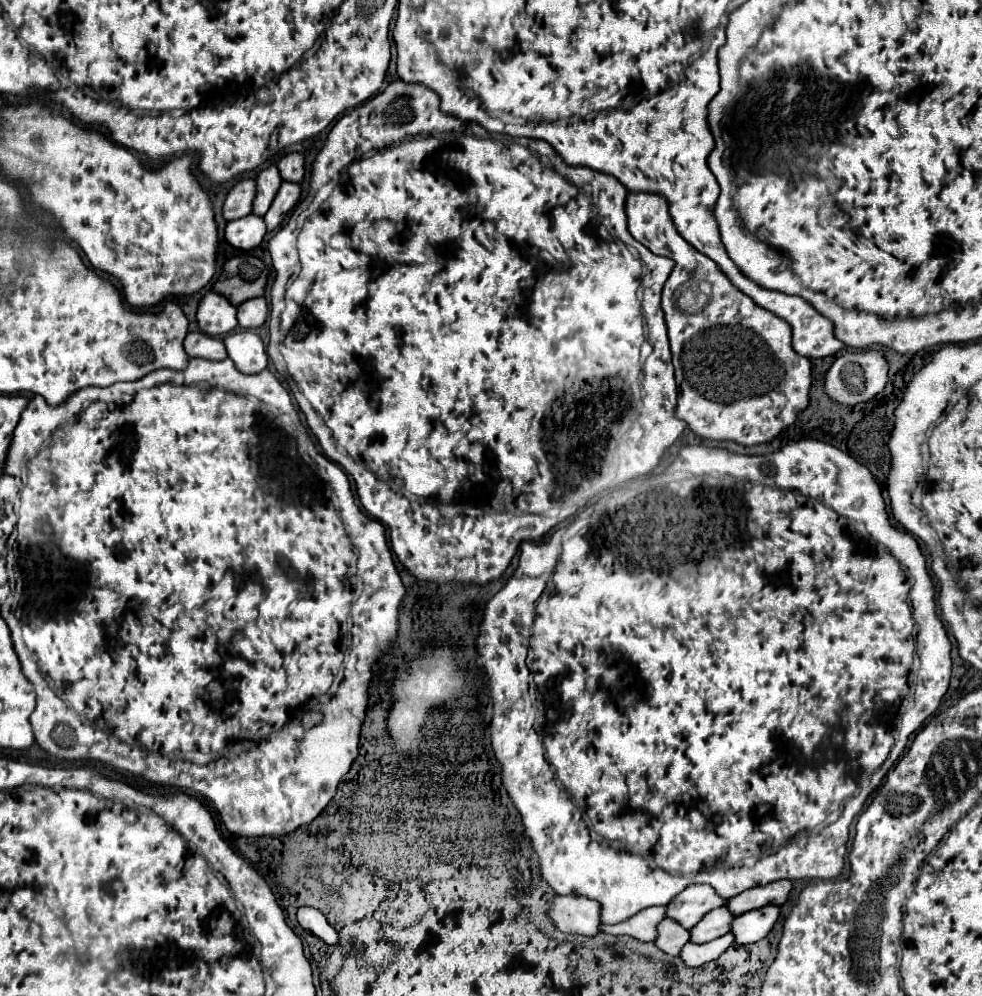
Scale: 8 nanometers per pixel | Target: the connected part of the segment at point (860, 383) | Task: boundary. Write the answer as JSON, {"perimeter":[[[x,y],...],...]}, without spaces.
{"perimeter":[[[858,351],[858,353],[844,353],[840,355],[832,367],[824,375],[824,393],[840,403],[854,407],[878,395],[888,381],[888,363],[880,351]]]}

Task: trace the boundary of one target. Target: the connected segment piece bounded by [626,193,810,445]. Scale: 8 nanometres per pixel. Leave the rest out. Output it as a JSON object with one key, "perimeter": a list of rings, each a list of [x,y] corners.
{"perimeter":[[[628,193],[626,217],[628,231],[636,241],[646,245],[652,253],[676,261],[676,267],[670,273],[662,291],[662,311],[672,347],[676,383],[680,389],[676,415],[682,421],[686,421],[696,435],[704,439],[736,441],[740,445],[758,445],[772,441],[780,431],[784,431],[788,425],[796,421],[802,409],[806,409],[810,393],[810,361],[794,353],[790,345],[790,325],[774,313],[758,307],[748,295],[744,295],[730,283],[730,279],[718,269],[718,265],[712,259],[708,259],[700,251],[696,251],[688,241],[684,241],[674,227],[666,199],[662,199],[660,195]]]}

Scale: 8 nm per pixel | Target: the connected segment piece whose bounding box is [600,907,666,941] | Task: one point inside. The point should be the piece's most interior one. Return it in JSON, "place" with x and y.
{"place":[642,926]}

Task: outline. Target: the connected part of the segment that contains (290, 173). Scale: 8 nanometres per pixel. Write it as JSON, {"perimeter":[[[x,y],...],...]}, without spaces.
{"perimeter":[[[288,153],[278,161],[278,171],[284,181],[300,183],[304,179],[304,155],[302,153]]]}

